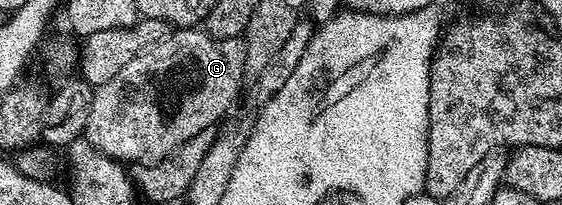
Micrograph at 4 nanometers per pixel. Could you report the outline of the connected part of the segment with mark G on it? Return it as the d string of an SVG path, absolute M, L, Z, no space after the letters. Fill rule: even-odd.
M199 27L178 28L138 53L110 82L93 91L86 135L98 151L112 160L133 160L136 166L167 160L202 130L216 128L227 117L224 115L231 110L240 87L245 84L244 46L239 39L216 40Z

